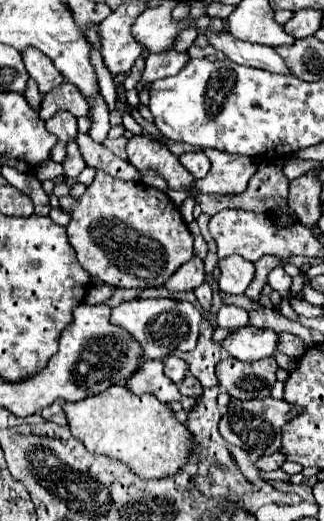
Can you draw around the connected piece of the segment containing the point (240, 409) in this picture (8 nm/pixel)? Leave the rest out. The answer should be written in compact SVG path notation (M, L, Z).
M264 397L264 399L250 399L250 401L240 401L240 399L232 399L228 405L226 415L222 415L220 421L220 433L222 437L244 449L244 451L252 451L256 455L272 455L280 449L282 445L282 427L294 419L298 413L302 413L300 405L292 405L284 399L274 399L274 397Z

